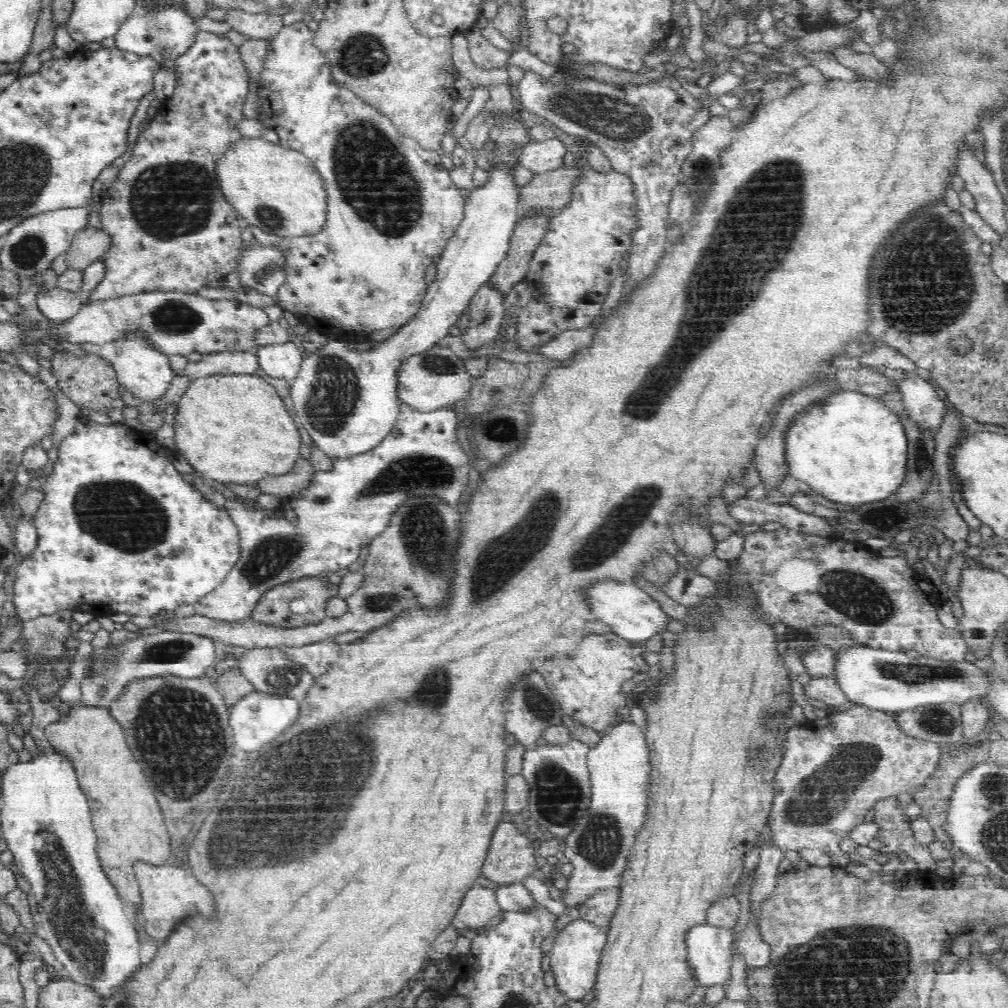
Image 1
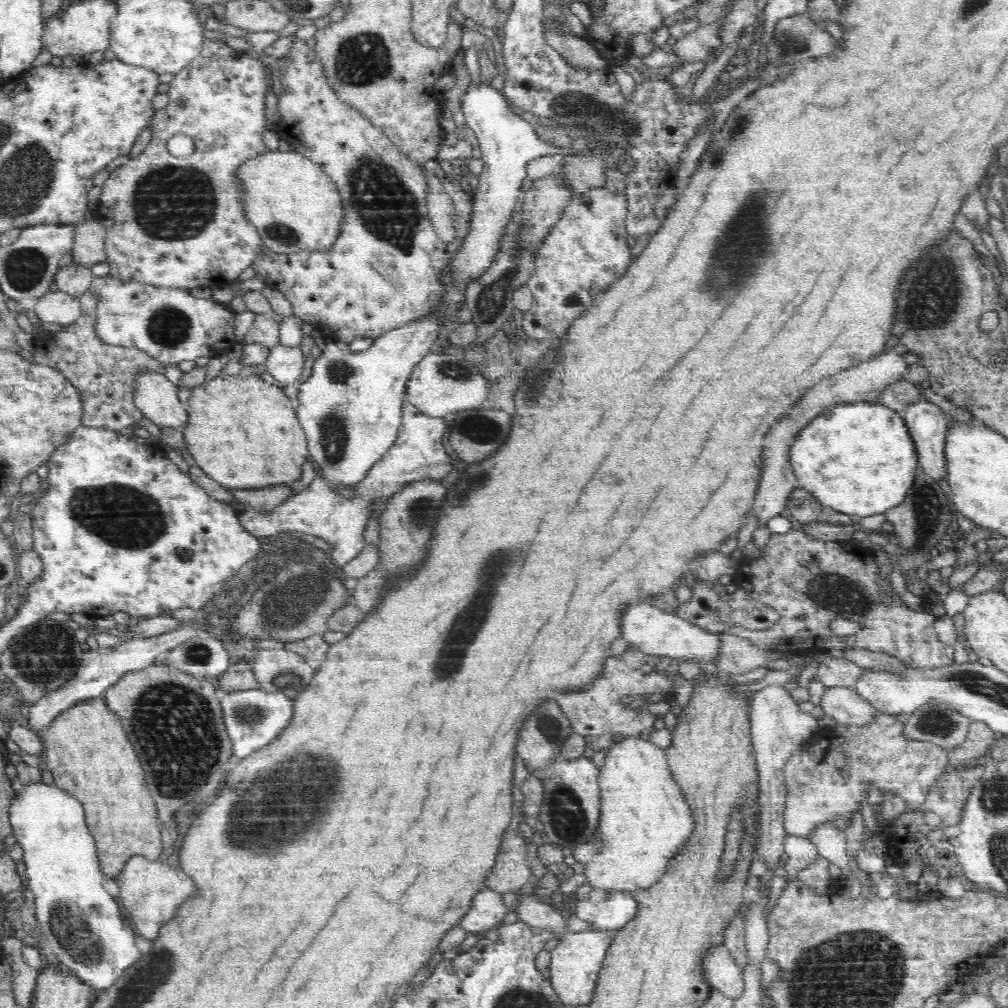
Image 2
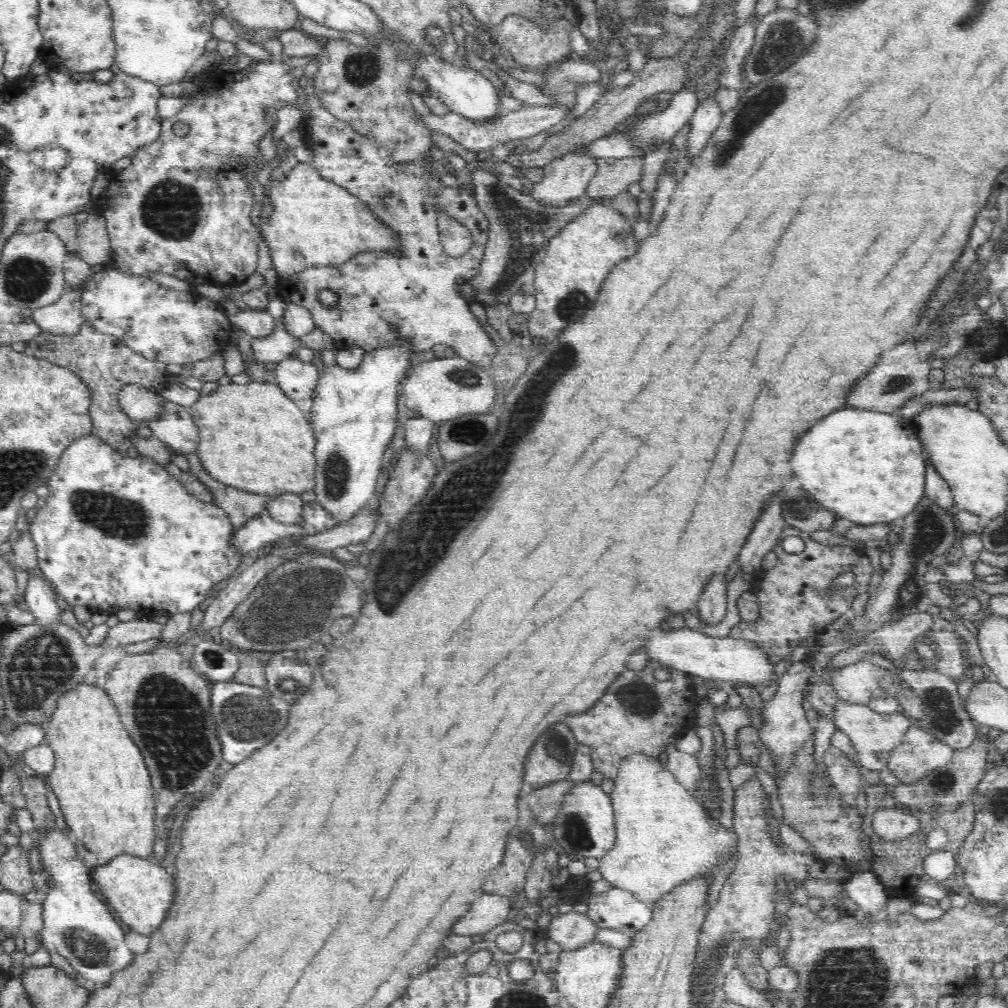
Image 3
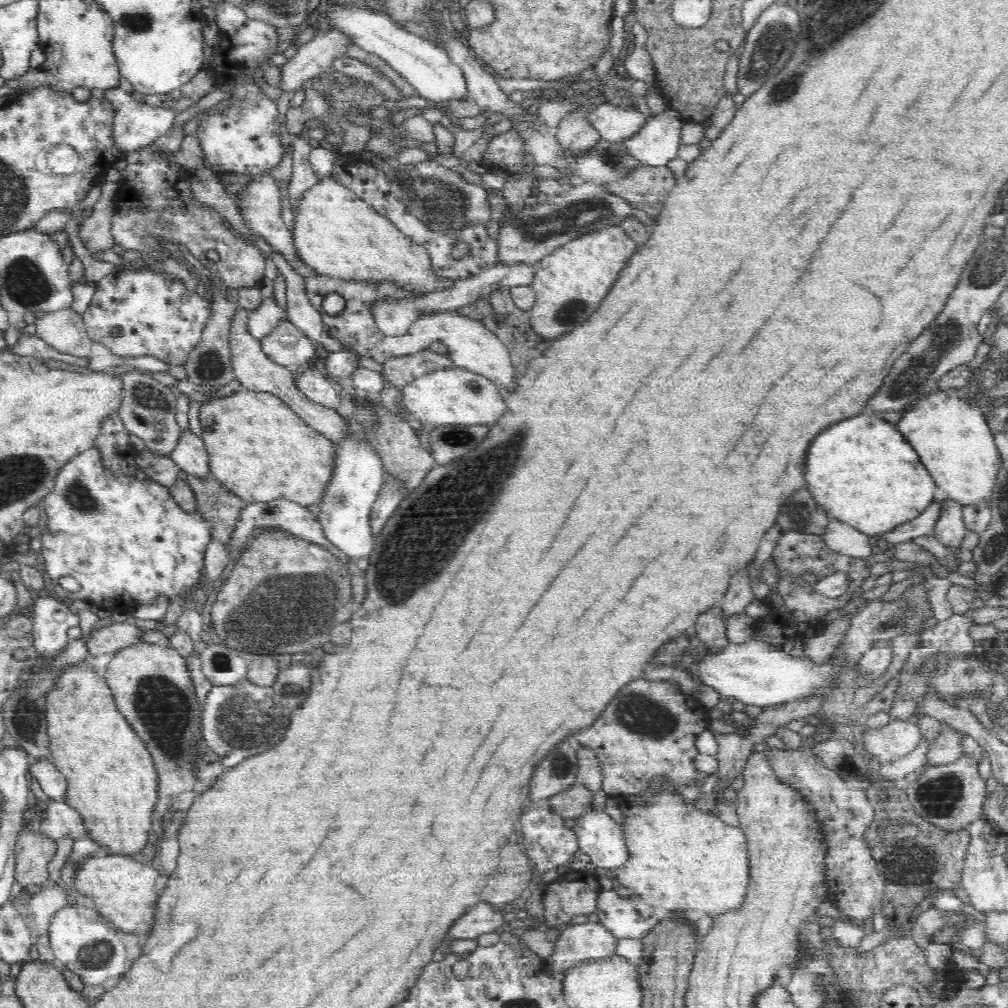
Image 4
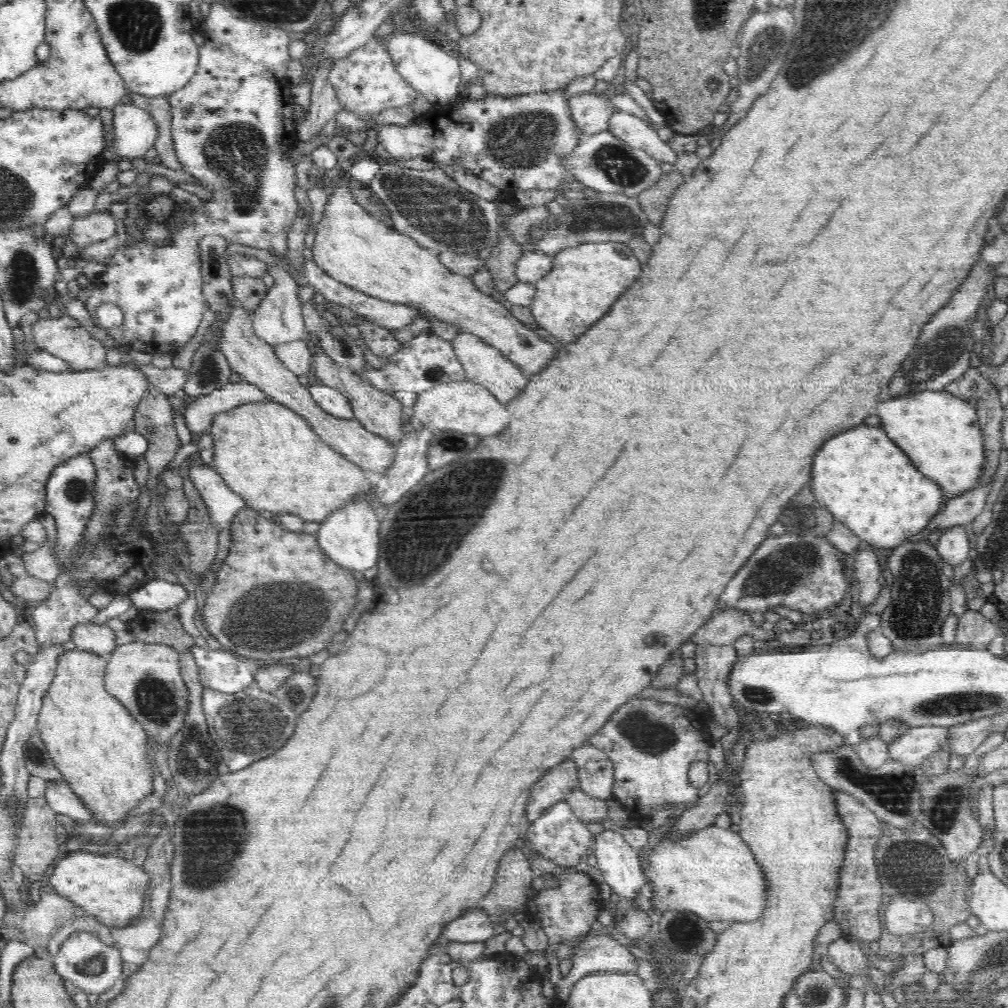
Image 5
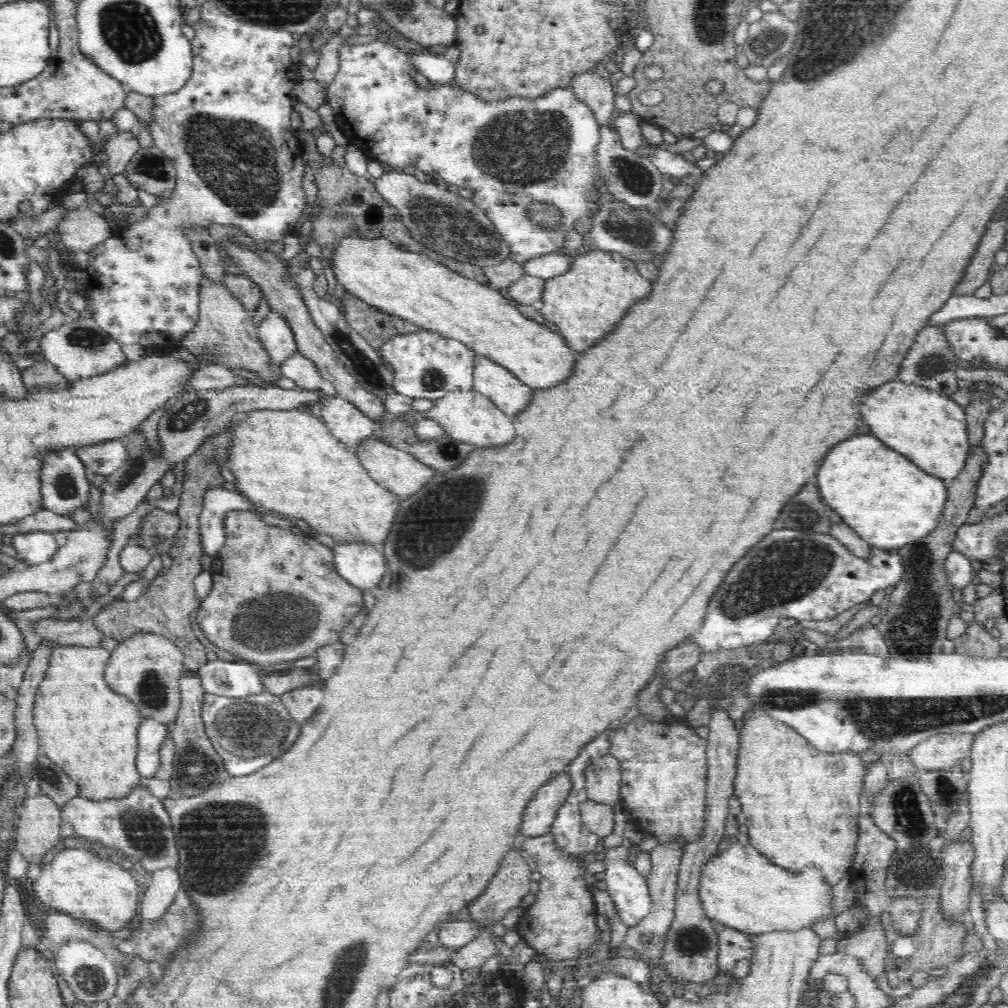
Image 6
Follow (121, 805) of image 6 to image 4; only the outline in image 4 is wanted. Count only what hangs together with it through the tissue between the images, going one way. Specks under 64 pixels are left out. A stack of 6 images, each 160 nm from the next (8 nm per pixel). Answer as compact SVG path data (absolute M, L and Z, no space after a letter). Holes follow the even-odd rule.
M34 760L29 764L29 774L38 780L44 794L56 802L65 802L66 777L49 760Z

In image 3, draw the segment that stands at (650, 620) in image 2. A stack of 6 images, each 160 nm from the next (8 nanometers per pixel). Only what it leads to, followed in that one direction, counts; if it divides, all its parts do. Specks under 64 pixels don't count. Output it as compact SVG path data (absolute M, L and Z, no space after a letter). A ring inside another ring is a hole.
M687 625L674 630L656 628L654 634L648 638L646 650L651 659L656 659L672 669L691 676L701 676L705 680L730 682L736 689L742 689L744 686L756 687L758 690L768 688L779 677L774 674L774 663L768 659L766 651L754 642L731 637L710 638Z

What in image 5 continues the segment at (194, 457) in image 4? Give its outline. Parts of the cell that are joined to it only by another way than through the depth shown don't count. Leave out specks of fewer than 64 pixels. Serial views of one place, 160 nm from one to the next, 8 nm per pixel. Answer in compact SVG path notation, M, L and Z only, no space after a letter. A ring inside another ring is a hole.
M193 465L189 478L209 506L210 519L220 530L228 528L232 519L247 507L238 495L230 491L223 478L215 471L214 465Z

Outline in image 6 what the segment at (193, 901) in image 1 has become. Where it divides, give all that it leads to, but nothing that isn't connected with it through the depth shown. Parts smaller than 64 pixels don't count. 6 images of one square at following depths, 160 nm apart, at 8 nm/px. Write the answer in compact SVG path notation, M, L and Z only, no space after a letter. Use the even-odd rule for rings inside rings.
M68 848L34 871L32 888L40 902L73 918L94 920L104 930L120 930L136 916L142 890L131 872L92 852Z

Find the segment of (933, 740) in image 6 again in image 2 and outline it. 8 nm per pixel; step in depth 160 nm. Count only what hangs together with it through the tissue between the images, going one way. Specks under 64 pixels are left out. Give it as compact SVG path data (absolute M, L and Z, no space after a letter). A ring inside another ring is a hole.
M848 686L826 687L821 698L821 707L836 724L861 725L880 713Z

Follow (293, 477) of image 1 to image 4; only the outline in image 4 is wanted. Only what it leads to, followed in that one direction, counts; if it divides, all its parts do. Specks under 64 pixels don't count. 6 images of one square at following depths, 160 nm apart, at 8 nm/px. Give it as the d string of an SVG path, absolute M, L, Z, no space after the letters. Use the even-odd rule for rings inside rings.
M188 474L187 483L196 497L195 511L212 521L213 540L228 542L240 522L241 508L245 502L237 494L226 489L212 474L198 477Z

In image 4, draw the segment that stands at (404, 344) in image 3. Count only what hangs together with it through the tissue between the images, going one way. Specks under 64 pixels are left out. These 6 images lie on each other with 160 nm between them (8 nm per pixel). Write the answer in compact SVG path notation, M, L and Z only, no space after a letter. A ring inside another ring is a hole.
M368 406L354 408L354 418L348 418L344 424L348 426L348 432L346 432L346 438L341 439L346 439L346 442L342 446L338 446L338 450L333 448L331 476L327 481L327 488L324 490L323 502L319 505L320 512L317 519L320 521L325 538L340 552L344 552L344 555L353 560L368 559L374 548L375 538L372 535L370 514L372 514L372 506L376 503L378 494L382 490L386 472L383 469L383 462L376 458L370 444L362 442L364 428L370 430L370 426L374 424L372 410Z

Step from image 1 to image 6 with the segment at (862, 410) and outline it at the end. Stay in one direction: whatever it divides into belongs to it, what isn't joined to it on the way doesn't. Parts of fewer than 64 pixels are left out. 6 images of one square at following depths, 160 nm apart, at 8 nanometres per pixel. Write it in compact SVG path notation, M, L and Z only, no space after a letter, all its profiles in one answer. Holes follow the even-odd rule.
M872 433L852 436L850 440L844 440L838 446L834 446L820 466L816 486L821 499L841 516L842 522L856 535L860 535L862 540L869 542L873 547L889 550L902 548L930 534L938 526L948 499L944 480L926 474L918 465L886 446Z

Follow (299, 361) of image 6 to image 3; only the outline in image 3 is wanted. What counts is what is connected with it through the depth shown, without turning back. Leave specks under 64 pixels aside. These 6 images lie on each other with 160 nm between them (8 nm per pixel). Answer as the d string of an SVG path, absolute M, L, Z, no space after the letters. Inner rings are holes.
M282 318L277 319L275 329L272 334L265 337L253 338L251 348L256 361L262 363L278 363L287 357L297 355L302 348L300 339L284 329Z

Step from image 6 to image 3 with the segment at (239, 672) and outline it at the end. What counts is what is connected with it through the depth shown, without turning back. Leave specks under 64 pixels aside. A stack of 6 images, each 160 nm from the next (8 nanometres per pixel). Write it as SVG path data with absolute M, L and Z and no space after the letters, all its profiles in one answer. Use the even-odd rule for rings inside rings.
M202 640L195 647L191 662L209 682L223 683L234 681L241 657L233 647L224 648L220 641Z

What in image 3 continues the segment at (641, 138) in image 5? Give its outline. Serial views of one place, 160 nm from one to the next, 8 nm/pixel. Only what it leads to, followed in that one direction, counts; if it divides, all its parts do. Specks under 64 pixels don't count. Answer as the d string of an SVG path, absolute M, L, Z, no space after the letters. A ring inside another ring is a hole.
M526 104L520 110L512 110L512 112L500 114L490 120L472 121L461 114L450 111L442 116L434 114L423 116L423 121L430 129L434 129L434 132L446 134L452 140L462 144L466 150L478 152L496 148L500 144L510 142L510 140L526 140L528 137L542 132L542 130L546 131L552 128L554 124L560 124L568 114L570 114L570 111L562 111L559 108L546 108L539 105Z

